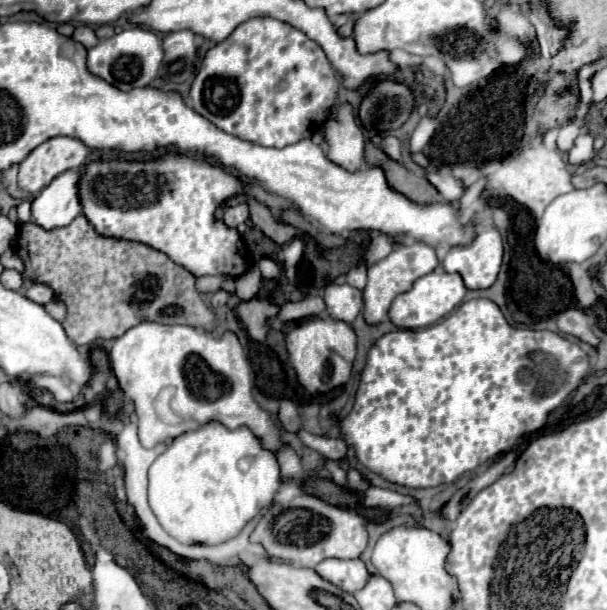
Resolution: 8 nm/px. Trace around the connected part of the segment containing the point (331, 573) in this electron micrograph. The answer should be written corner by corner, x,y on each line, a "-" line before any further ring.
328,558
320,562
314,568
324,580
332,582
334,586
342,588
344,592
358,592
366,580
370,578
366,566
362,560
338,560
338,558

